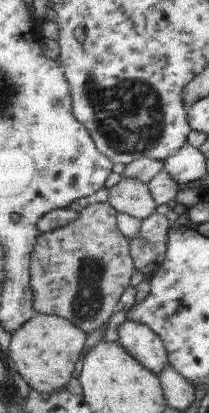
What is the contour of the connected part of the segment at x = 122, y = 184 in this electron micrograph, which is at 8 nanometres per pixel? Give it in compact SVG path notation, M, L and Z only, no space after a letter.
M122 176L120 181L108 189L108 202L118 212L147 219L158 208L149 186L134 178Z

